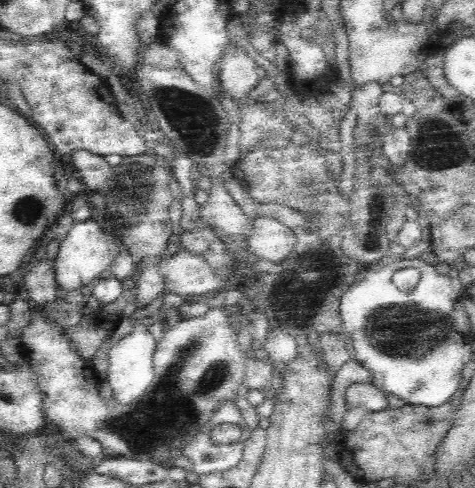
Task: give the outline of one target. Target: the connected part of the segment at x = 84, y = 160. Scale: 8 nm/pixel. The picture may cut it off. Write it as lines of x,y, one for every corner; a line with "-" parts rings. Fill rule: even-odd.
79,148
71,152
71,155
71,166
81,174
85,191
99,190
110,179
112,167
105,161
104,156
89,152
85,148

